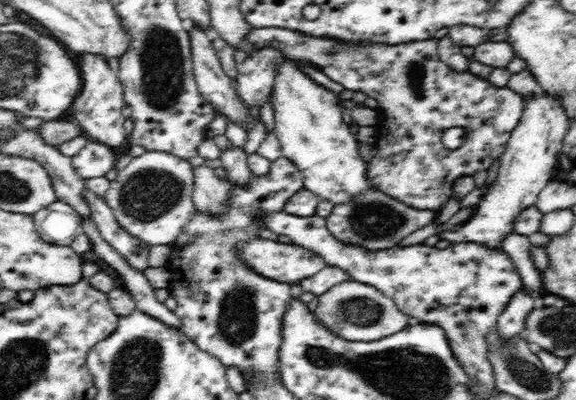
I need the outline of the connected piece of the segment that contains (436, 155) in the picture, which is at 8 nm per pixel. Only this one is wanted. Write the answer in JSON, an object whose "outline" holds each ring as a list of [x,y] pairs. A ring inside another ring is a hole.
{"outline":[[[275,27],[249,30],[245,36],[257,48],[272,46],[278,48],[283,56],[294,62],[306,62],[311,68],[320,70],[333,82],[347,90],[363,92],[378,102],[377,131],[375,146],[377,154],[367,166],[369,181],[375,189],[403,202],[411,208],[441,210],[454,194],[454,184],[458,177],[473,177],[476,173],[487,171],[494,160],[500,159],[507,141],[518,125],[523,114],[523,95],[509,87],[499,88],[488,79],[477,77],[465,70],[457,72],[449,68],[438,55],[437,39],[388,45],[359,41],[344,41],[332,37],[303,35],[301,31],[278,29]],[[460,126],[464,129],[464,141],[457,149],[447,149],[441,141],[447,128]]]}

